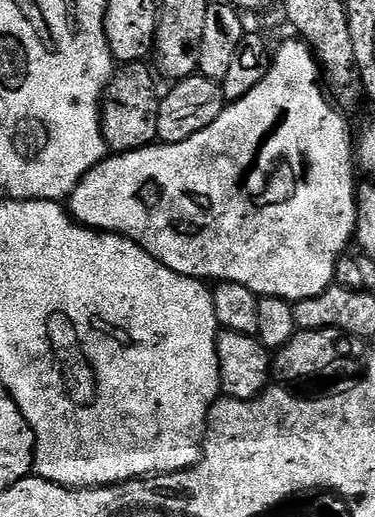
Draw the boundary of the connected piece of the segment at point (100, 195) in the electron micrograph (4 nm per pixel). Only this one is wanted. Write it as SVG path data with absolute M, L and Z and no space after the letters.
M293 37L287 43L282 43L272 55L268 69L268 77L252 89L244 97L233 100L200 133L188 137L188 141L179 143L159 142L157 145L141 147L135 151L124 151L111 154L95 165L90 172L76 185L74 192L68 196L68 210L75 223L90 227L94 231L107 231L110 235L123 235L136 245L140 245L160 265L168 265L172 273L180 273L189 279L203 281L221 281L235 283L252 289L256 296L280 297L297 301L316 297L324 293L334 283L336 265L343 255L347 254L354 237L356 225L356 178L354 179L354 143L350 140L350 127L346 124L347 116L328 98L320 78L320 64L314 58L313 51L301 38Z

